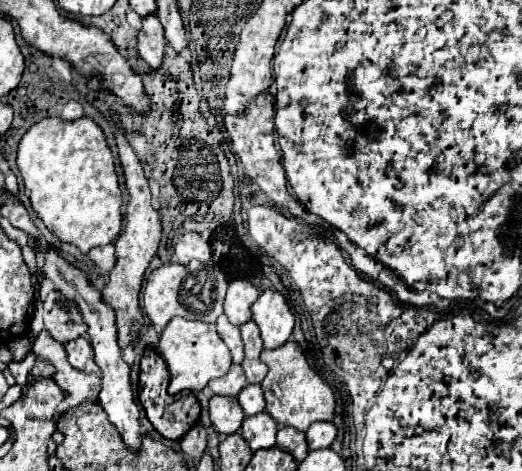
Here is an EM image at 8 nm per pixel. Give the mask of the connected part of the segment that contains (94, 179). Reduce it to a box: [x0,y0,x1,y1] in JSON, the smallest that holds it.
[16,117,122,253]

